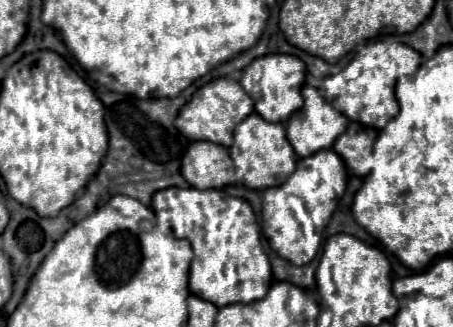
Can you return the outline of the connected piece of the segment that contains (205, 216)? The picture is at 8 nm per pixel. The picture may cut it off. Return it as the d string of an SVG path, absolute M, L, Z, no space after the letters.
M169 187L169 189L157 191L152 198L151 205L145 207L149 207L155 213L157 233L187 239L191 243L193 259L189 265L189 279L187 279L189 295L196 295L205 301L211 301L217 307L225 307L231 303L251 303L251 301L265 297L265 293L271 287L271 265L269 265L268 255L265 255L261 247L262 234L255 219L255 213L245 199L231 197L219 189Z

